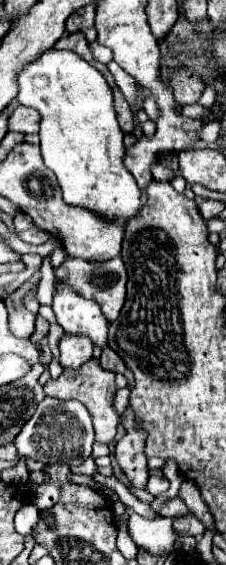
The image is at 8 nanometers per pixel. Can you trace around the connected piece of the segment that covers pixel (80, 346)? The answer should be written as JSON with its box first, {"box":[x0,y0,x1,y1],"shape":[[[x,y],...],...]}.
{"box":[60,334,92,368],"shape":[[[64,334],[60,340],[60,364],[64,368],[80,368],[92,358],[92,344],[84,334]]]}

